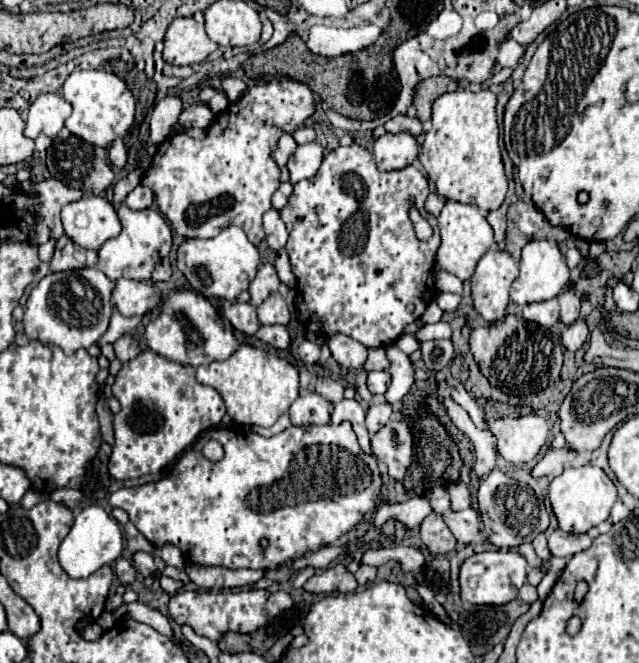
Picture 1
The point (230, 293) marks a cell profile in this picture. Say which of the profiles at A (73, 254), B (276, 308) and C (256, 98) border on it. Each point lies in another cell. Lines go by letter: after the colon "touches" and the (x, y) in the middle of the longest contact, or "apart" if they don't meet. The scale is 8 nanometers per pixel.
A: apart
B: apart
C: touches (226, 227)

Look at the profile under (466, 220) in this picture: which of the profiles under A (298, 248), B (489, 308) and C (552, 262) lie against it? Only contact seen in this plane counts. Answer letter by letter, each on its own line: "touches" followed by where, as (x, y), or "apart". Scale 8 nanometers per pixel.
A: touches (440, 236)
B: touches (478, 261)
C: apart

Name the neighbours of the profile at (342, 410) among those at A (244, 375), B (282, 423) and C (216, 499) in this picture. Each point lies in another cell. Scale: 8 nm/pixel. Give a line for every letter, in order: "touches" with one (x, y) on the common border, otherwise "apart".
A: apart
B: apart
C: touches (355, 435)

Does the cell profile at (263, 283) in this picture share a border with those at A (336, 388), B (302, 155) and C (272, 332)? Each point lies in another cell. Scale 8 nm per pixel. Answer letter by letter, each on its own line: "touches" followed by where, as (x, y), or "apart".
A: apart
B: apart
C: apart

